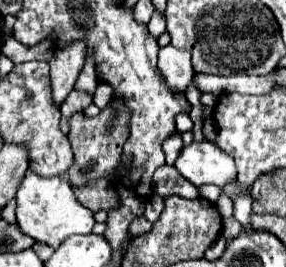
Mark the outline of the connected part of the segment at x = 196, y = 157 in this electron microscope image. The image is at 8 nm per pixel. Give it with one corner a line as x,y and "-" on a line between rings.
193,141
183,145
173,167
197,187
203,183
223,187
227,181
237,177
233,159
217,145
207,141

